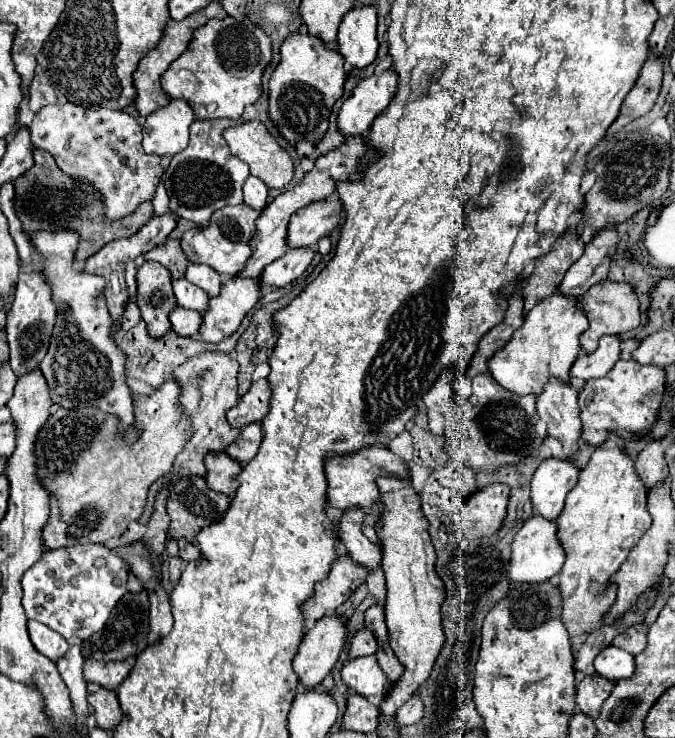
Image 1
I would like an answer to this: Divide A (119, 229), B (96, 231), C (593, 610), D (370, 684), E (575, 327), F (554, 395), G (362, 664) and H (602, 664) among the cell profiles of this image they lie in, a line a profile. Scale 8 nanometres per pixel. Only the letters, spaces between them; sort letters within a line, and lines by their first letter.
A B
C
D G
E
F
H

